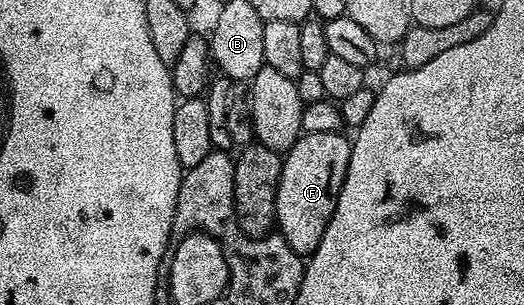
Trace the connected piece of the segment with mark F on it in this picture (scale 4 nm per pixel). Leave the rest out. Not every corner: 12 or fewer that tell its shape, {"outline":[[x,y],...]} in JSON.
{"outline":[[306,132],[284,153],[276,231],[302,258],[323,242],[350,137]]}

